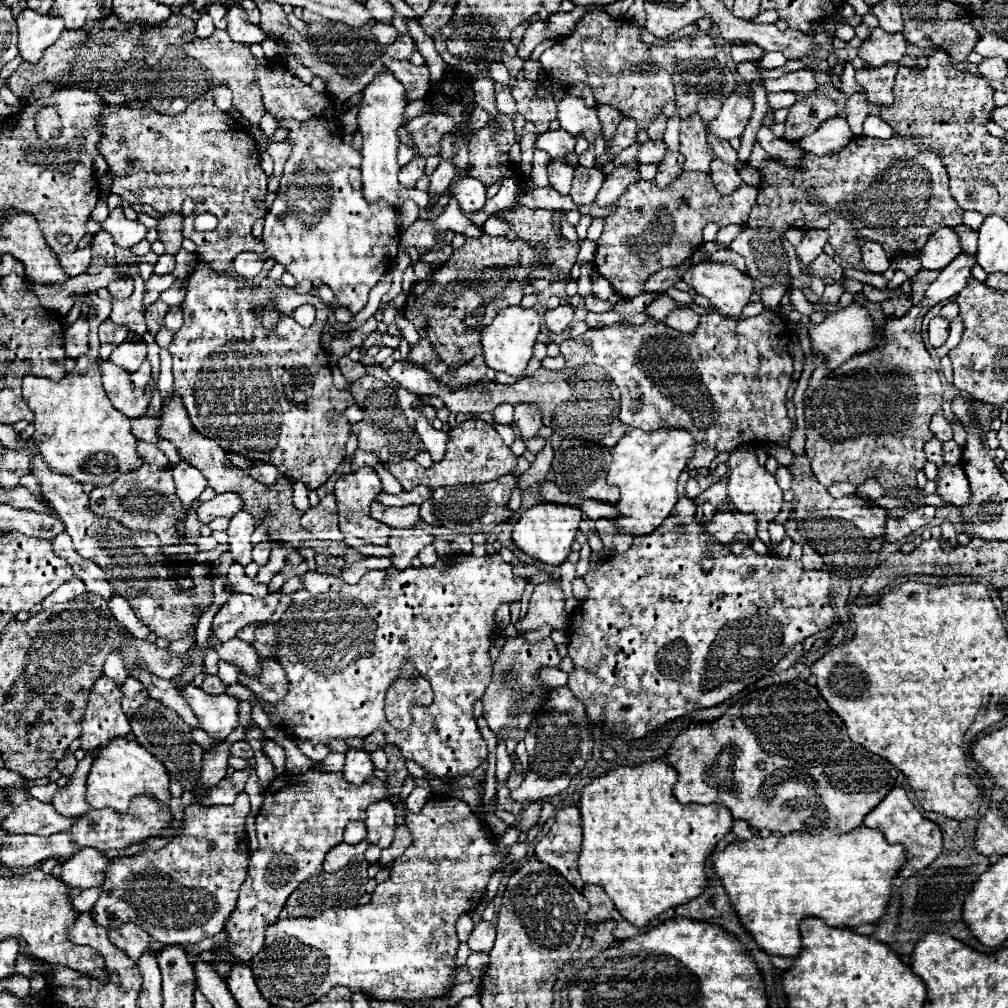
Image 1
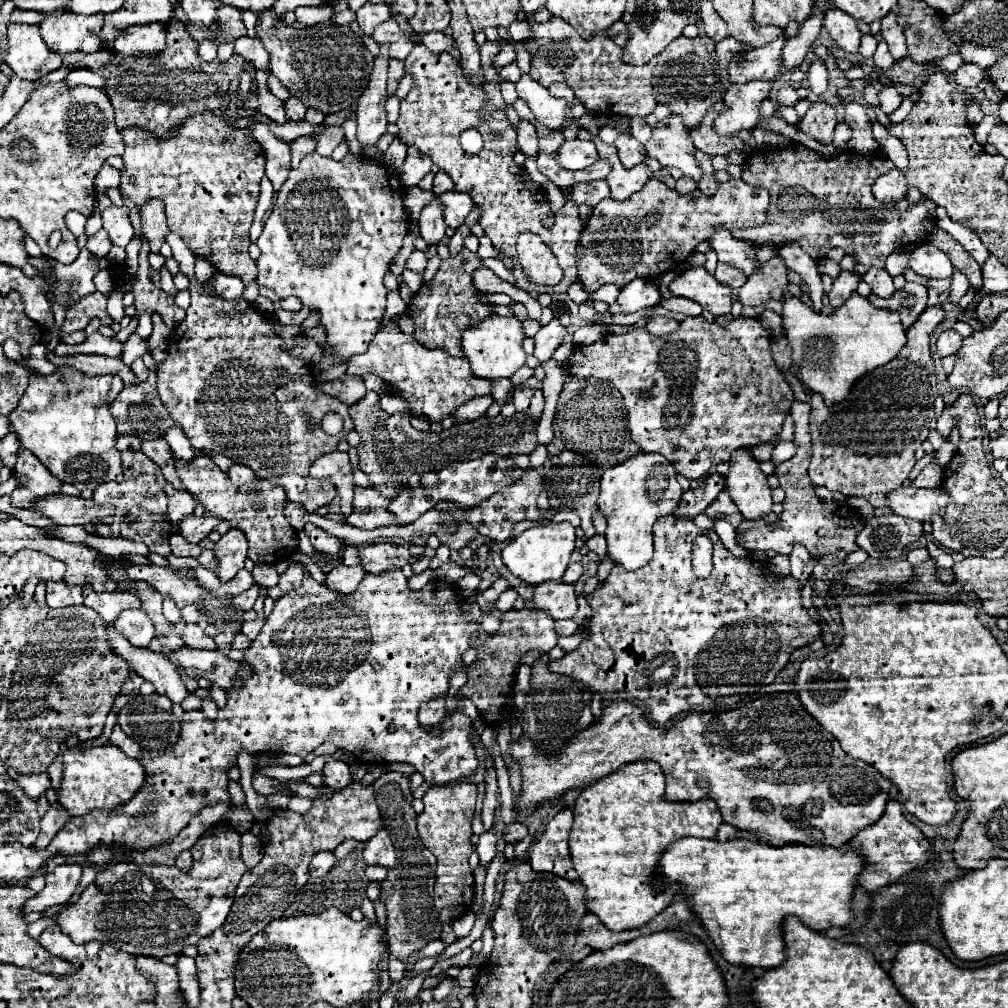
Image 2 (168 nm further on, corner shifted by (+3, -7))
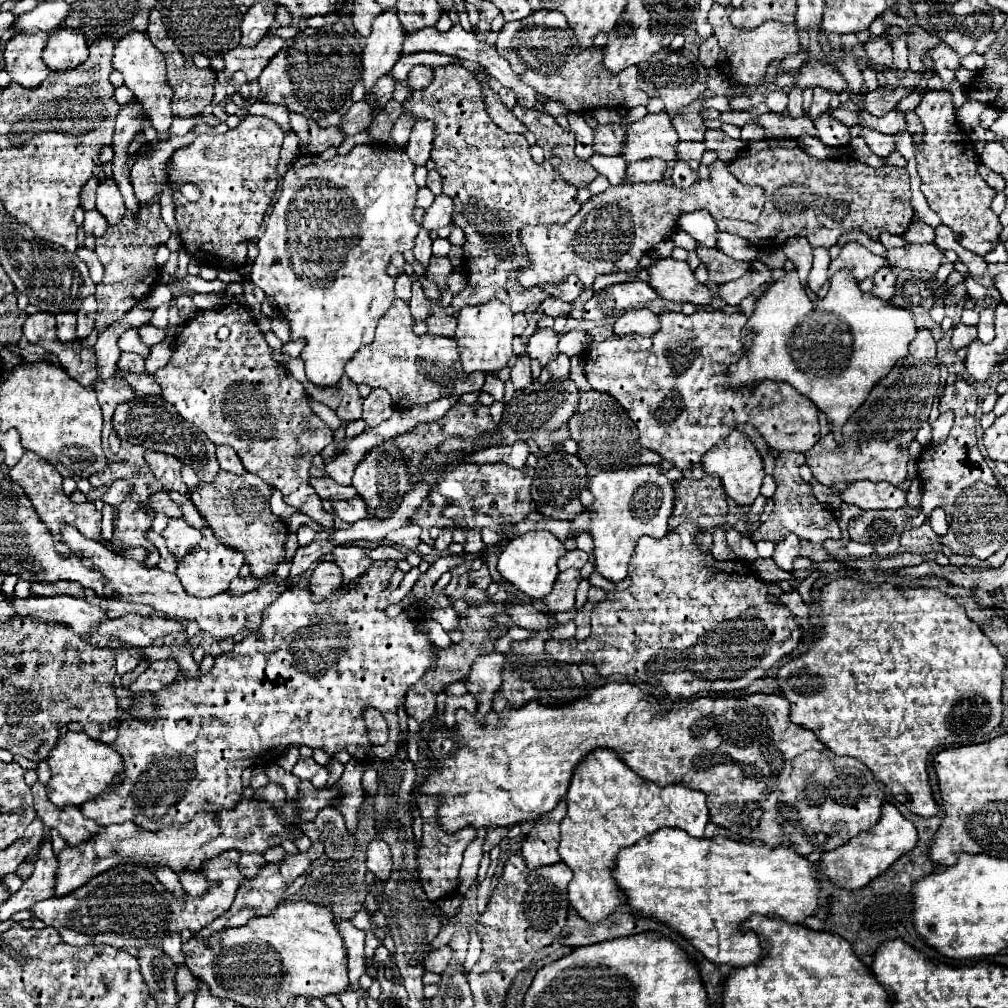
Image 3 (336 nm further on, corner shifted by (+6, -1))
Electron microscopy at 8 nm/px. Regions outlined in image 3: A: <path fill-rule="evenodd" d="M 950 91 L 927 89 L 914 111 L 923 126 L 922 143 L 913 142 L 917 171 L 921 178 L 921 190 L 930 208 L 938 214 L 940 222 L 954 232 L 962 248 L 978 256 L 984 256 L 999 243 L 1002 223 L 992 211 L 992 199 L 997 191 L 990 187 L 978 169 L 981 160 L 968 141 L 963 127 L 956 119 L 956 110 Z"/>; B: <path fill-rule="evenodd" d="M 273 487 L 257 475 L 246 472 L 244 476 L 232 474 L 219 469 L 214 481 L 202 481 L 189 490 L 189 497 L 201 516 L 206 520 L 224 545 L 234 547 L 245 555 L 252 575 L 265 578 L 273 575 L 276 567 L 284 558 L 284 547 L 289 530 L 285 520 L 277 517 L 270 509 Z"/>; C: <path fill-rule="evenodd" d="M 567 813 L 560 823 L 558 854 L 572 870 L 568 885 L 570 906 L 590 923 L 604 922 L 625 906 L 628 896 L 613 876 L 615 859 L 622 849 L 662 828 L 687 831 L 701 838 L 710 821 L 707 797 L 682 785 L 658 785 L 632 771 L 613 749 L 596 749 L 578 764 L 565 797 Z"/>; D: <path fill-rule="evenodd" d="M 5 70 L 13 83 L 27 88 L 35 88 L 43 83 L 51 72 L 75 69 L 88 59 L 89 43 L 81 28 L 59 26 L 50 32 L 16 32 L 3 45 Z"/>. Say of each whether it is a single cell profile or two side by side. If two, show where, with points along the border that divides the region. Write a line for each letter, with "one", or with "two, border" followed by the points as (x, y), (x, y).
A: one
B: one
C: one
D: two, border (48, 32), (41, 52), (41, 58), (51, 71)

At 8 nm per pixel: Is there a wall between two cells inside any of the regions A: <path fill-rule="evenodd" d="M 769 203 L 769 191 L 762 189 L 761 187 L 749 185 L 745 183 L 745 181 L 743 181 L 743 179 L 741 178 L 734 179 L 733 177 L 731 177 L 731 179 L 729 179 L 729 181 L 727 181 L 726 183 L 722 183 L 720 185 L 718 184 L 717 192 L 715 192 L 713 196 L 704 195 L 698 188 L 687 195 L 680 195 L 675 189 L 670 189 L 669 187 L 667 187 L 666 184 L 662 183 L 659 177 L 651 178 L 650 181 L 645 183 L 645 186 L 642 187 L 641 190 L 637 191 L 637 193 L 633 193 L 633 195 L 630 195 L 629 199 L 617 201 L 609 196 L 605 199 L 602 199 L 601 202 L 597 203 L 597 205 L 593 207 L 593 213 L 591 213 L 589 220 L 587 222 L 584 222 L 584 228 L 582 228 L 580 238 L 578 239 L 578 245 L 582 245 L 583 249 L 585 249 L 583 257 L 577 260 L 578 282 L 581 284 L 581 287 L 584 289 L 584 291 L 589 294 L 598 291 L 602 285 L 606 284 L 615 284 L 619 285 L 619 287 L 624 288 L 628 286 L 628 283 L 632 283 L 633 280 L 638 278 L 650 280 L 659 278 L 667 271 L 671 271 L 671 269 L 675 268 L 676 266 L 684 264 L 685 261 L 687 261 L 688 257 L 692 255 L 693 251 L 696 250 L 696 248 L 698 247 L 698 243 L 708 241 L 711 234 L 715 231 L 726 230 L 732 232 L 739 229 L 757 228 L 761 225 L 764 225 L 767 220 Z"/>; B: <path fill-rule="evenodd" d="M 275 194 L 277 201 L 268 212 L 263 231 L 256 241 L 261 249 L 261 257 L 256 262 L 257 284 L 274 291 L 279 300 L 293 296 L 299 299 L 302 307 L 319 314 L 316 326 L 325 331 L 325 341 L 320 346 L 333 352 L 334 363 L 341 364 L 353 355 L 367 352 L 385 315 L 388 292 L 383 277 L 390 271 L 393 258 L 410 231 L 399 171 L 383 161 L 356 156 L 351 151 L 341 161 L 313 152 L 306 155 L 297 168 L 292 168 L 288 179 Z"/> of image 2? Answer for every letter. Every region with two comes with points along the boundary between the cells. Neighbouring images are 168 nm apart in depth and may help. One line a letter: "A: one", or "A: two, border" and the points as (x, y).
A: one
B: one

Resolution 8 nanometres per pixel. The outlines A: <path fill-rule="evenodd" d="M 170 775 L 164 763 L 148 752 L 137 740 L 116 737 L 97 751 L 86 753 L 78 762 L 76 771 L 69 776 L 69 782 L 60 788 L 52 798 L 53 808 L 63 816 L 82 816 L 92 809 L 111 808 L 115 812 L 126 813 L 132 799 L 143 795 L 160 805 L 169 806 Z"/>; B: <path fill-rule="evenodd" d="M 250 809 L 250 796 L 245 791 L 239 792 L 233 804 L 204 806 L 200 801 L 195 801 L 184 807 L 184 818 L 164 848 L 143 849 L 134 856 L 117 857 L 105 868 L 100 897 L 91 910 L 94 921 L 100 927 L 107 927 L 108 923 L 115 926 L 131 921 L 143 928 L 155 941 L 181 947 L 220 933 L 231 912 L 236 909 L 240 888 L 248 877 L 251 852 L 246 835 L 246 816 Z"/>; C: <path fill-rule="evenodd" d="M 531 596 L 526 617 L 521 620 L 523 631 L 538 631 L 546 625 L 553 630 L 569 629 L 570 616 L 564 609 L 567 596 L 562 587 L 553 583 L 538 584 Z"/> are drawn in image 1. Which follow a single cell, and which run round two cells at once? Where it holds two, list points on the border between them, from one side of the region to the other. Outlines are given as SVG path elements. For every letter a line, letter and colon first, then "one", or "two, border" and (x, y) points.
A: two, border (97, 751), (88, 770), (84, 792), (85, 800), (92, 808)
B: one
C: one

